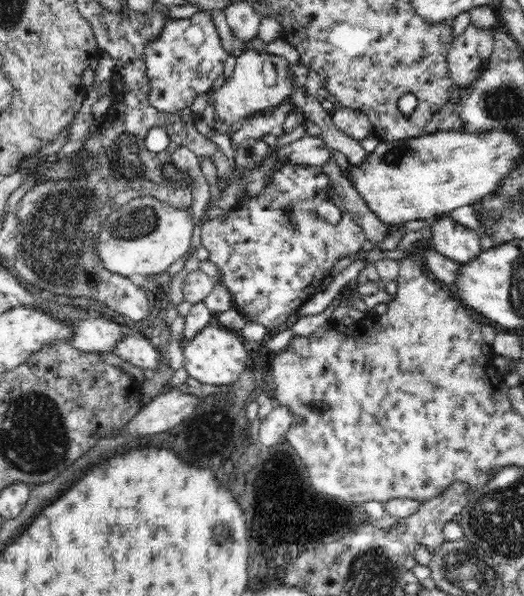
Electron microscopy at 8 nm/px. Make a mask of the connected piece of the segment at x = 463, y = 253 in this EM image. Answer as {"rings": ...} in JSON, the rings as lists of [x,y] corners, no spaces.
{"rings":[[[440,216],[429,228],[433,233],[429,242],[432,248],[460,266],[476,260],[482,253],[481,237],[477,232],[453,222],[449,216]]]}

